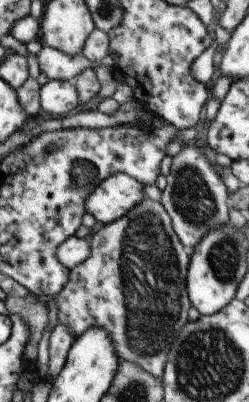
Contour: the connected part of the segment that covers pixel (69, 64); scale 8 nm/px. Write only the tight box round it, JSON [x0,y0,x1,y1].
[36,45,94,81]

